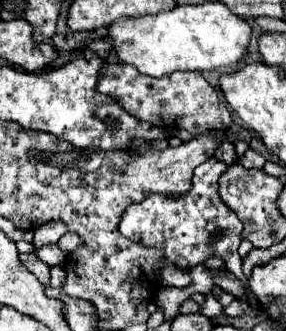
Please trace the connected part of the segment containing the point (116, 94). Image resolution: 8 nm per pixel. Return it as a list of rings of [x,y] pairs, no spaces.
[[[105,65],[103,79],[97,87],[99,93],[111,95],[115,101],[123,105],[125,111],[135,115],[141,121],[159,125],[159,119],[165,127],[185,129],[193,135],[205,133],[211,129],[227,129],[231,127],[231,113],[227,109],[225,99],[205,81],[199,71],[179,71],[167,77],[147,77],[141,75],[133,65]]]

